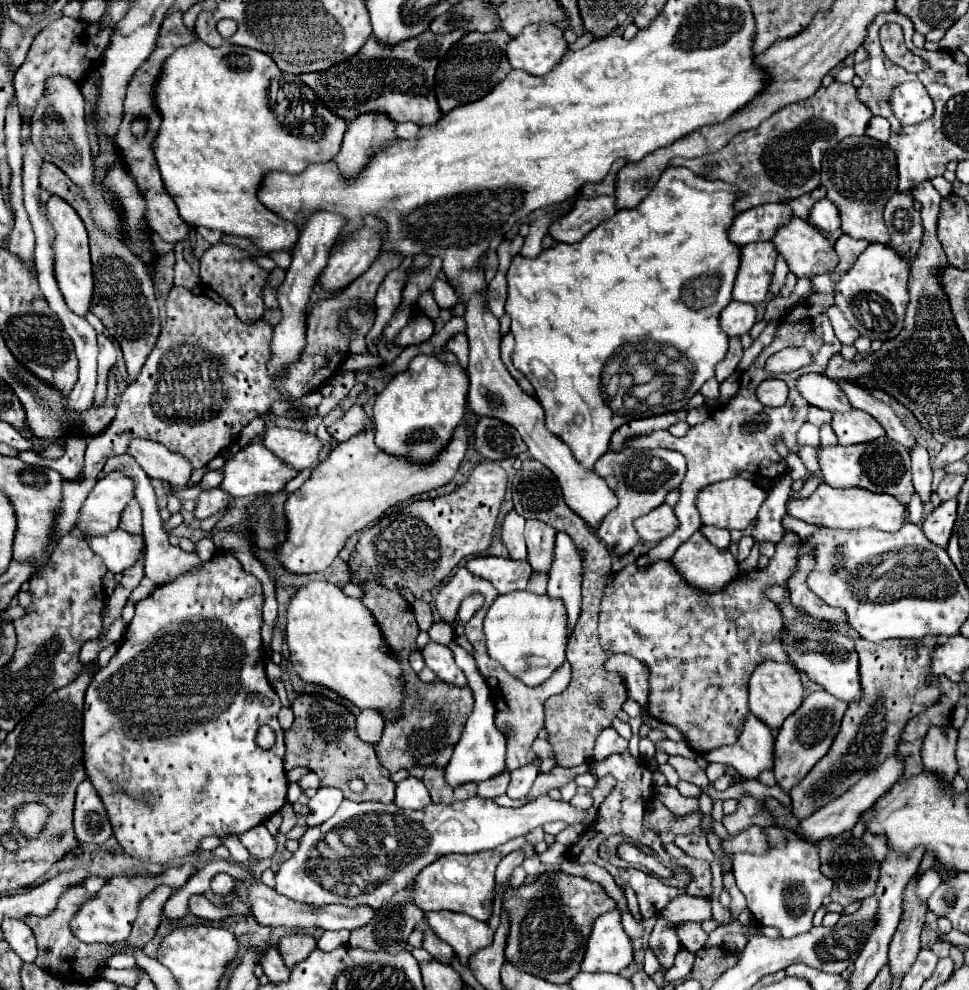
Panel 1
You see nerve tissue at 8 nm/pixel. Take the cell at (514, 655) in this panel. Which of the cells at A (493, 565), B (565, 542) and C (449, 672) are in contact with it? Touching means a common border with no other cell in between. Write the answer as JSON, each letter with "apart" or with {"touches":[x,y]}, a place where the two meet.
{"A":{"touches":[512,591]},"B":{"touches":[565,608]},"C":"apart"}

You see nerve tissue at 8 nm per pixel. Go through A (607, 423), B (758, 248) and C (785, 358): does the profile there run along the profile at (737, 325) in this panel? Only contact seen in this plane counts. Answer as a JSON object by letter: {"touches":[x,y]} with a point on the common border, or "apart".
{"A":{"touches":[719,319]},"B":{"touches":[744,301]},"C":"apart"}

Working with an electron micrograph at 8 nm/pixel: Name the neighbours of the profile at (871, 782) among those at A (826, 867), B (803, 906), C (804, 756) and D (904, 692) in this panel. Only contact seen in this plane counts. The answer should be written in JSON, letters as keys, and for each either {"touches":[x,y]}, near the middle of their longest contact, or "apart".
{"A":{"touches":[834,835]},"B":{"touches":[805,839]},"C":"apart","D":{"touches":[849,788]}}

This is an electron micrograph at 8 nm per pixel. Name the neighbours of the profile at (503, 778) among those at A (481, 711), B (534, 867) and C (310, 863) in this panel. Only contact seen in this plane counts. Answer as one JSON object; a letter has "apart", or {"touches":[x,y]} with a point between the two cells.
{"A":{"touches":[491,777]},"B":"apart","C":{"touches":[484,797]}}

